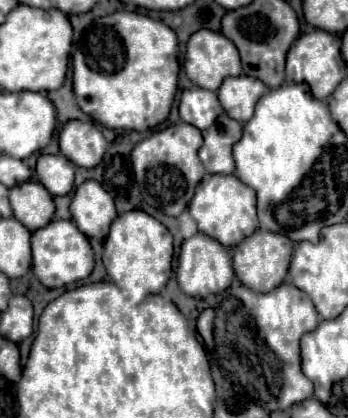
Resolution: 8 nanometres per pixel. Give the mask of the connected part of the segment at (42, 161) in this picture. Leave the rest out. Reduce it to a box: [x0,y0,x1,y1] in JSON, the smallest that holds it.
[36,155,74,197]

